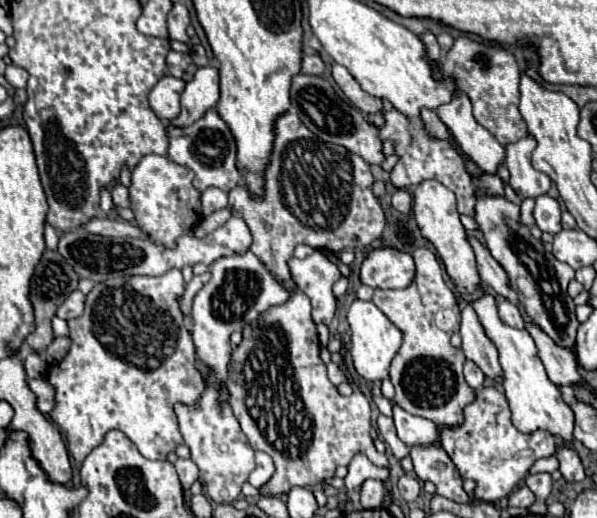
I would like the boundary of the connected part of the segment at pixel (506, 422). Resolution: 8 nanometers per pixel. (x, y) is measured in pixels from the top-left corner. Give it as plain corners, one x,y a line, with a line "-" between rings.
482,387
476,391
476,401
466,407
464,423
458,427
444,427
440,431
440,443
454,461
464,479
476,481
474,495
482,501
498,501
508,497
516,485
528,475
532,463
540,457
556,453
556,437
550,433
520,433
512,421
512,413
504,393
496,387

